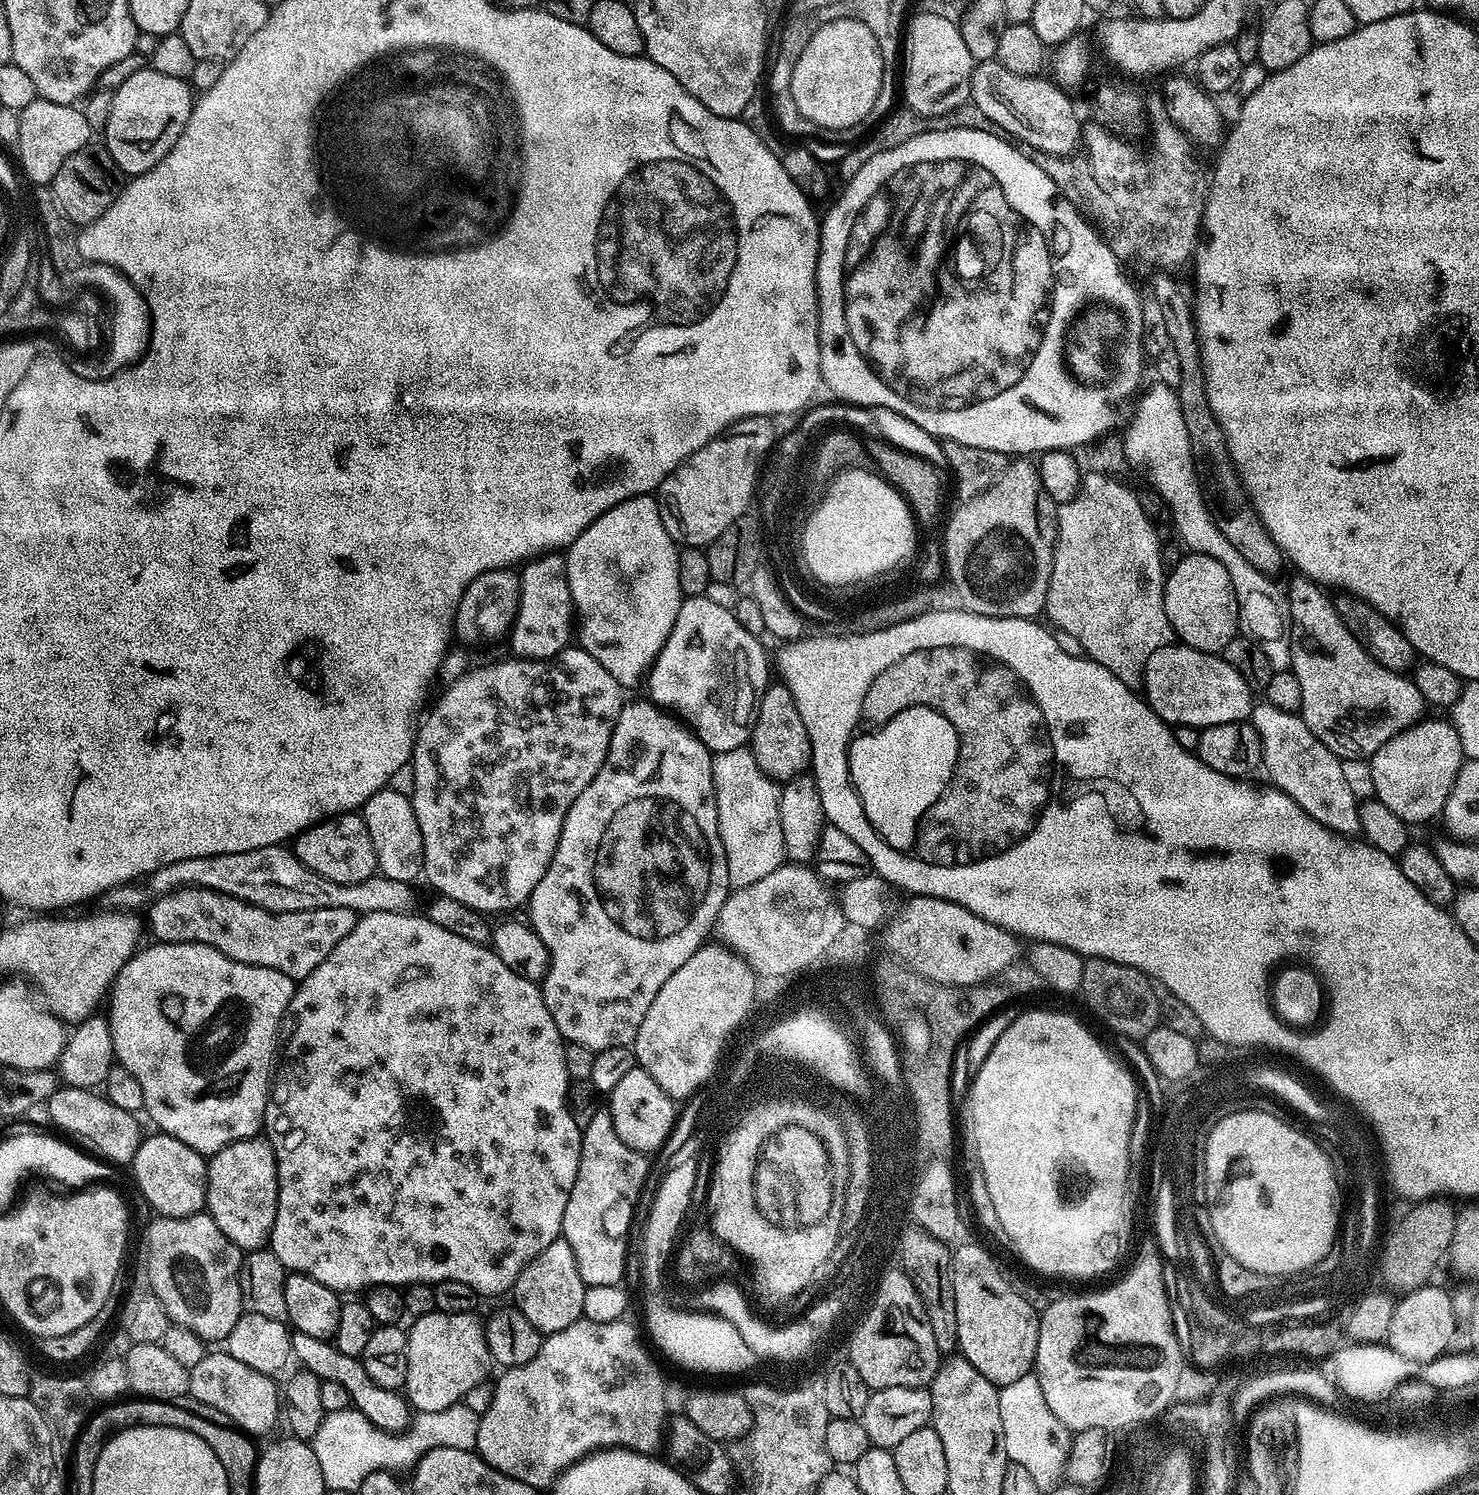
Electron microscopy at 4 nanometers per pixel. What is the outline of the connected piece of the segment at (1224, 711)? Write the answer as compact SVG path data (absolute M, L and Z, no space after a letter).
M1173 642L1162 646L1162 650L1154 650L1146 661L1142 696L1149 706L1156 712L1156 717L1169 726L1184 725L1190 728L1209 728L1226 722L1247 721L1254 705L1252 689L1242 682L1242 674L1234 670L1234 666L1227 664L1219 655L1211 652L1199 652L1187 648L1185 644Z

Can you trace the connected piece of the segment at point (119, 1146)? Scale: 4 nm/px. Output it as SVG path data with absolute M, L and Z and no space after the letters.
M60 1086L46 1103L48 1116L65 1137L71 1138L84 1152L107 1162L109 1165L131 1165L142 1139L140 1124L133 1113L114 1106L108 1097L87 1088Z

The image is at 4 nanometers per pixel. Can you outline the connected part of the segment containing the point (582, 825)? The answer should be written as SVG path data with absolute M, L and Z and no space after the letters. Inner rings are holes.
M641 698L633 704L632 701L625 703L622 714L618 714L608 753L598 774L594 774L590 786L586 786L586 790L574 798L574 806L570 806L566 822L562 822L562 834L558 838L554 858L546 874L542 874L538 886L534 886L532 897L526 905L527 923L548 951L548 973L542 981L544 1005L546 1010L550 1010L554 1026L558 1026L560 1035L567 1043L586 1046L595 1053L610 1046L631 1045L638 1034L638 1026L642 1026L642 1018L646 1018L646 1010L650 1010L650 1002L654 1002L654 994L662 990L662 982L666 982L666 978L670 978L670 974L674 974L674 970L678 970L678 966L682 966L682 962L686 962L686 958L693 956L709 939L708 931L713 931L730 891L712 777L713 759L713 753L709 752L707 746L697 736L693 736L675 715ZM644 876L652 876L652 888L644 881Z

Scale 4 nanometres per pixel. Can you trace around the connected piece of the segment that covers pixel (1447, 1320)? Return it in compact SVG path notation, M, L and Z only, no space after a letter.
M1429 1282L1422 1288L1403 1293L1395 1301L1393 1316L1386 1331L1388 1347L1406 1354L1406 1358L1423 1366L1438 1359L1451 1349L1452 1335L1456 1332L1456 1308L1452 1305L1452 1296L1436 1282Z

